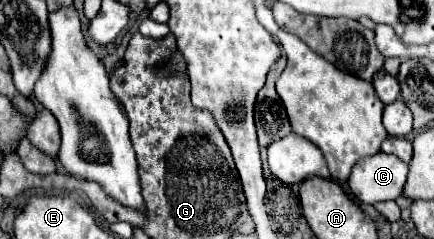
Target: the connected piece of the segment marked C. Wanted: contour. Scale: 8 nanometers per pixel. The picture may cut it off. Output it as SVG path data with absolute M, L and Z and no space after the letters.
M376 153L356 163L348 179L348 187L360 203L376 205L380 201L398 199L402 195L406 175L408 165L396 155Z

